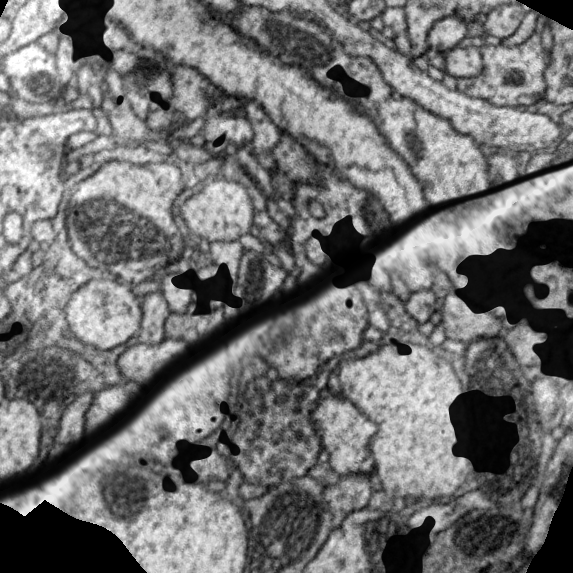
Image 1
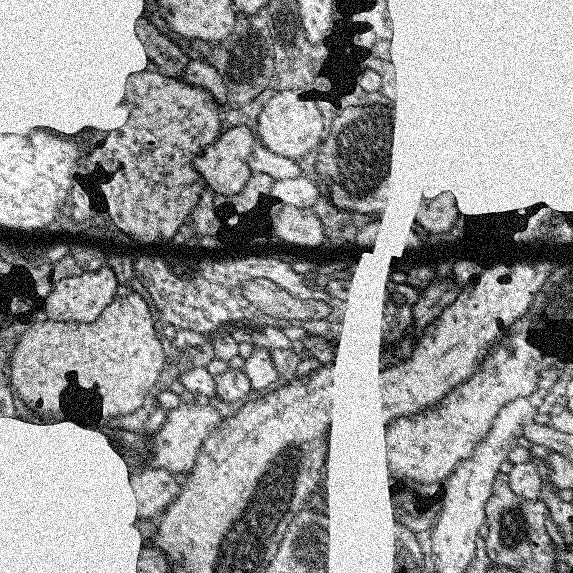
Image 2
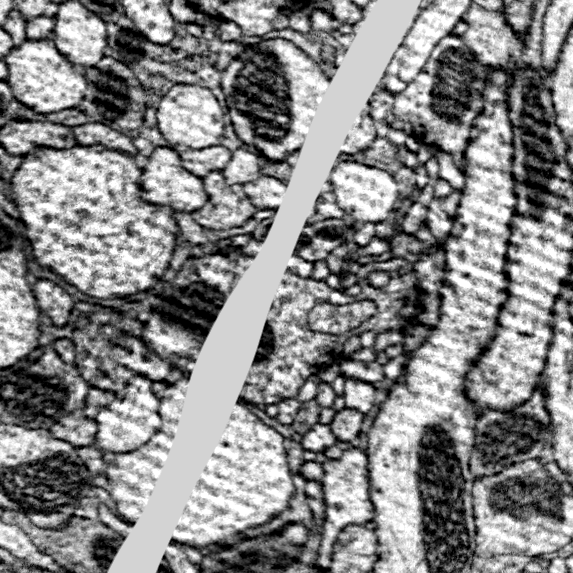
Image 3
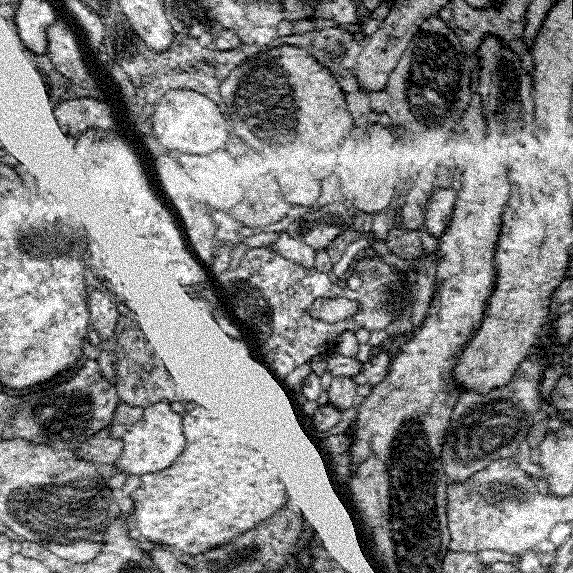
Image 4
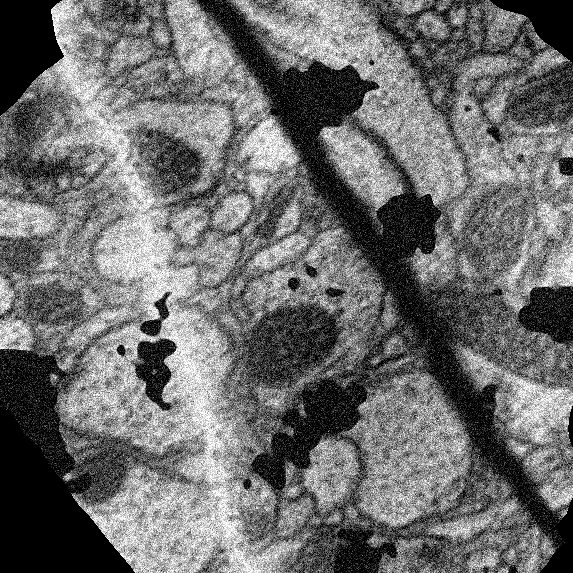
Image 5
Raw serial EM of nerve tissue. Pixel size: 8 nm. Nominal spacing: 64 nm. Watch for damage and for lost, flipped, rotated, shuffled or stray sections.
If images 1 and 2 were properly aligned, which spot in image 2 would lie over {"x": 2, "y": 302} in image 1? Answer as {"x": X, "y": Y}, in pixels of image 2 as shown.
{"x": 317, "y": 26}

